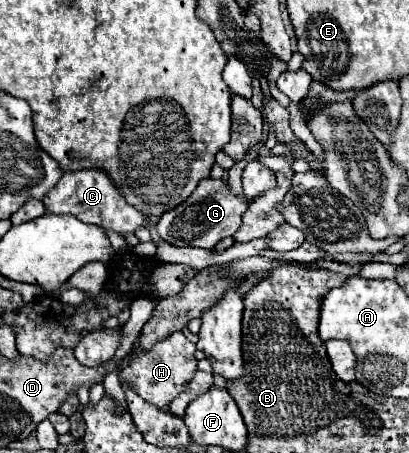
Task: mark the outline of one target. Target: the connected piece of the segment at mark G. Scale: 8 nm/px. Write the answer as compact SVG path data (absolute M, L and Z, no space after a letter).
M204 179L196 187L196 191L180 203L180 207L174 207L172 211L164 213L156 225L158 235L176 247L202 247L212 249L220 239L230 237L238 231L242 213L246 211L246 203L232 195L226 183L222 179Z

